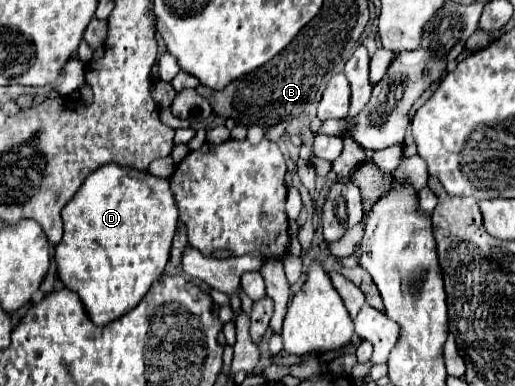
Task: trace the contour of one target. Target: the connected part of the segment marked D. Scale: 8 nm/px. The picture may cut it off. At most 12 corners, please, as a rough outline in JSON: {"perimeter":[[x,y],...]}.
{"perimeter":[[103,165],[65,205],[57,275],[103,327],[161,277],[167,179]]}

